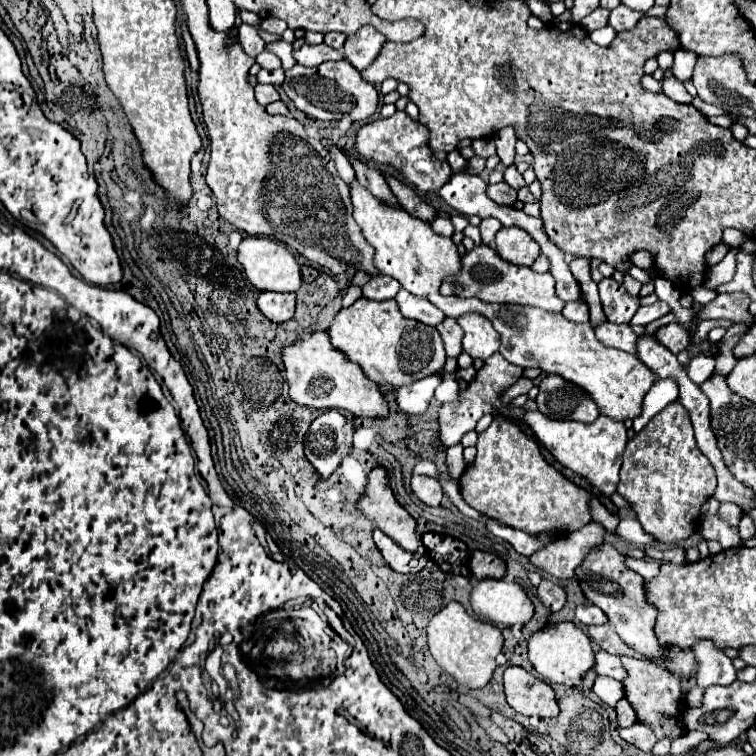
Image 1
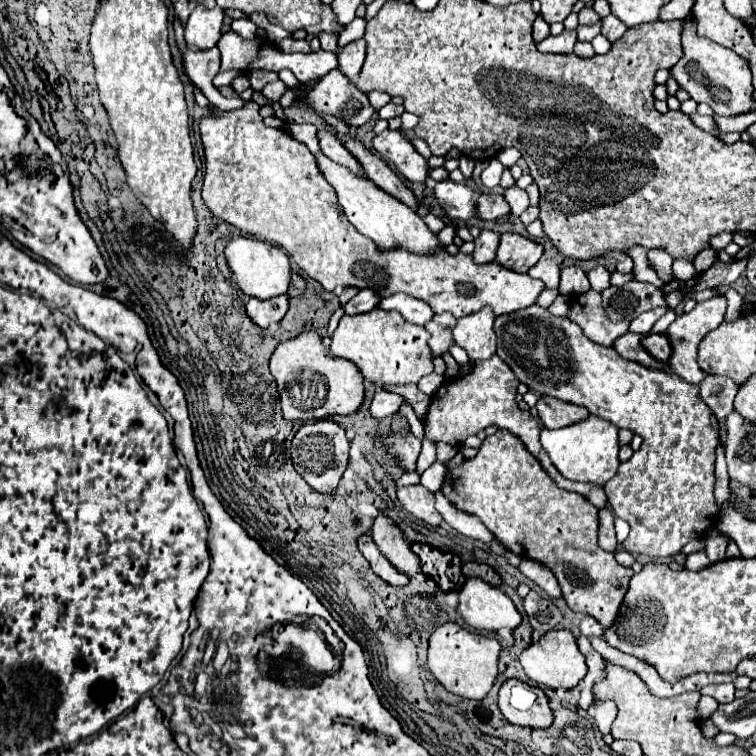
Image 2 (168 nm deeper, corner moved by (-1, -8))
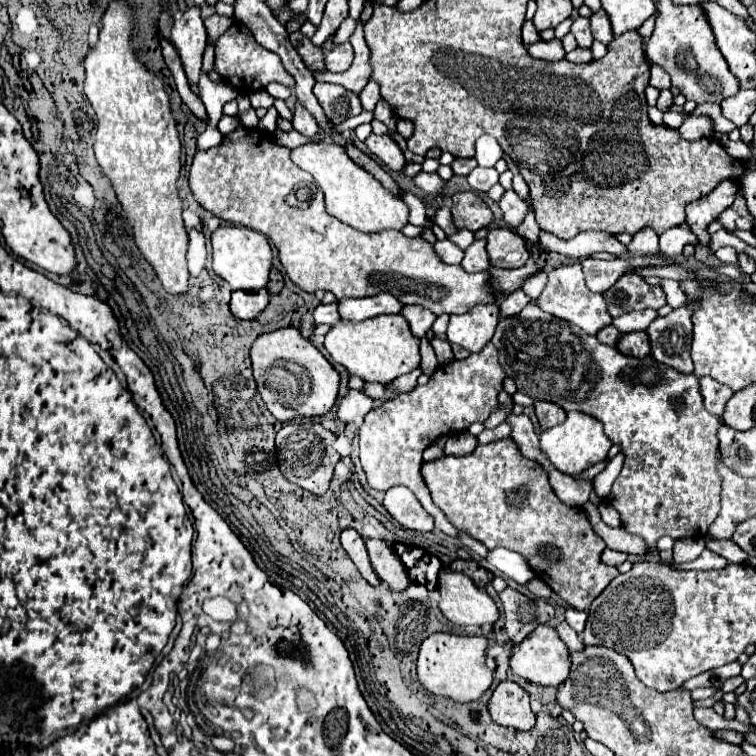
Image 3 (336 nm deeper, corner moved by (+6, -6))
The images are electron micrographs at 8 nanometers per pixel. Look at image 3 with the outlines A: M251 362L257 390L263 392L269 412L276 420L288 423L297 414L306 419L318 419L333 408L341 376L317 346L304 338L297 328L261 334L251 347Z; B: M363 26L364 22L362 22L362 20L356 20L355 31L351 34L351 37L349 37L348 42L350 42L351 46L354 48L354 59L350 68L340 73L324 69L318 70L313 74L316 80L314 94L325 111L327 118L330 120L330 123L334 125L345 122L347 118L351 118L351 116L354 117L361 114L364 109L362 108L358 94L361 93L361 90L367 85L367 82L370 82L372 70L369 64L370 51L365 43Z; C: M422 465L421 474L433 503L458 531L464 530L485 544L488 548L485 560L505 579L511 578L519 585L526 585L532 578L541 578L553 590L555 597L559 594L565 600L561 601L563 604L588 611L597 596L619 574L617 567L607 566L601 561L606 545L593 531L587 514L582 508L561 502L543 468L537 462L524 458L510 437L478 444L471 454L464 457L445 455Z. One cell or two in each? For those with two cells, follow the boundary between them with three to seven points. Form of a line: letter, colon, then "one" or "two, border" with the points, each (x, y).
A: one
B: two, border (316, 82), (337, 83), (357, 94)
C: two, border (488, 550), (502, 546), (512, 551), (517, 551), (536, 576)

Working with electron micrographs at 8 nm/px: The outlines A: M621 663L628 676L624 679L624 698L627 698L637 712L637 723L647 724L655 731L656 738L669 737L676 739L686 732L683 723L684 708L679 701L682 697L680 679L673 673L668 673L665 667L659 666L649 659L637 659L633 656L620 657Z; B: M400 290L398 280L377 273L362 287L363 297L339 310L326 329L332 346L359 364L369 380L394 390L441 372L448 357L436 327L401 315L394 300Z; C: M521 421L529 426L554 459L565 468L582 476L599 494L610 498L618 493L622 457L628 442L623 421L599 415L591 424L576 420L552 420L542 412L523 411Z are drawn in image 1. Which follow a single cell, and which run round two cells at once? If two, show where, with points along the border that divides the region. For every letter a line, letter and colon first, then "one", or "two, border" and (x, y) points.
A: one
B: two, border (363, 297), (377, 300), (393, 299)
C: one

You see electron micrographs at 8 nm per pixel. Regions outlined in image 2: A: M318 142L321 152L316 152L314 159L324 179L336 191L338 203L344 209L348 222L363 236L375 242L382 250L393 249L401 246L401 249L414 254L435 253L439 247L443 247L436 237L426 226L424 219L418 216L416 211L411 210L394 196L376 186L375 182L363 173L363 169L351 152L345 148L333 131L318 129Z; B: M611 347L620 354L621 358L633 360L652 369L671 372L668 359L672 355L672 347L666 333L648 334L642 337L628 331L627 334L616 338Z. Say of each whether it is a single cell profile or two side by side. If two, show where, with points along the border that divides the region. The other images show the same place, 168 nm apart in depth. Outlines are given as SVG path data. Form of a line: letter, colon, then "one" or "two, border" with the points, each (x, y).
A: two, border (321, 152), (351, 171), (362, 173)
B: two, border (642, 337), (640, 340), (641, 346), (656, 359), (667, 363)

